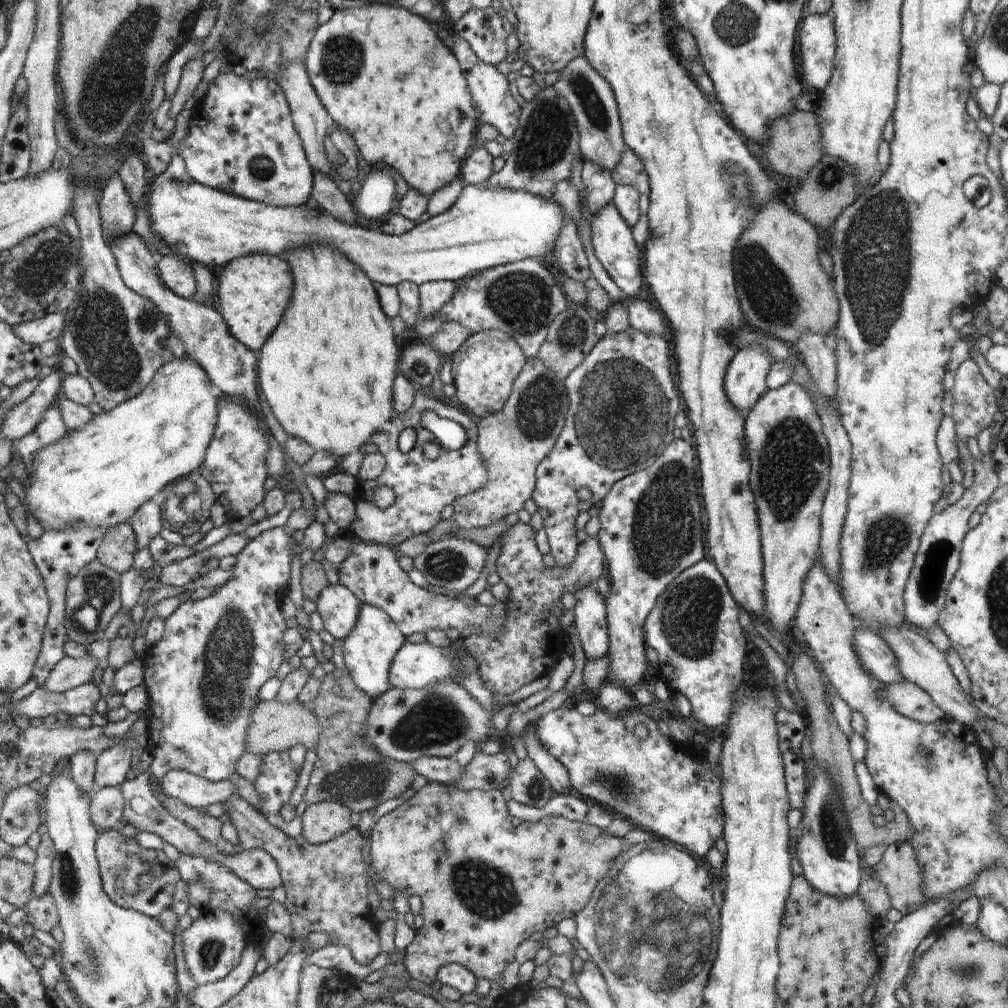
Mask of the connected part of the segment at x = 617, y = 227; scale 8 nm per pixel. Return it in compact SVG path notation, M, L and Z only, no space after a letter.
M612 202L597 210L590 218L592 248L596 258L610 275L610 278L621 288L626 300L636 298L645 283L643 269L640 269L642 252L634 242L631 228L626 224L616 205Z

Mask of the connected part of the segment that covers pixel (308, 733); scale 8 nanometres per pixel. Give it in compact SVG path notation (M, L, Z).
M276 700L260 701L250 713L245 752L262 756L273 752L289 751L296 744L302 744L304 748L310 750L317 748L320 731L317 716L313 710L306 709L301 702L286 704Z

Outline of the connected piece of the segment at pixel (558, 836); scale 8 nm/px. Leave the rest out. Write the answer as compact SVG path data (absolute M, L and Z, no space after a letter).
M428 782L414 796L405 800L395 810L380 817L371 833L370 856L372 867L376 870L379 880L384 880L396 891L406 891L410 896L417 894L420 896L423 907L421 918L424 918L424 925L415 931L415 939L408 947L401 952L407 974L414 980L420 980L426 984L432 984L437 979L437 972L446 963L458 963L465 966L478 979L489 980L494 986L499 987L502 980L502 972L506 970L507 964L514 962L516 948L522 944L523 940L528 940L534 932L546 931L556 925L564 918L574 918L591 899L596 885L606 876L611 869L611 864L627 850L634 846L626 843L622 837L610 835L604 829L592 826L591 824L571 821L564 817L549 816L542 817L538 822L524 821L519 826L514 827L511 821L511 814L507 809L507 802L502 797L500 790L463 791L450 785Z

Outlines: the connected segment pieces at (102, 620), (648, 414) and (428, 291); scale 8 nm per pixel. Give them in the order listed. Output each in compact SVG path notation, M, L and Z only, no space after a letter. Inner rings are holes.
M98 559L90 561L67 584L65 594L64 626L67 637L89 650L90 644L104 639L104 630L112 617L121 609L121 574L102 564Z
M630 326L624 332L608 334L599 339L582 364L562 381L569 402L565 425L554 448L536 469L536 484L531 496L537 512L543 518L543 529L555 564L560 568L569 567L576 558L579 542L574 525L578 514L591 506L599 506L613 484L621 478L652 466L673 441L675 416L682 404L672 382L671 355L672 349L663 336L645 333ZM579 488L590 490L591 497L587 501L578 499L576 491Z
M441 280L428 281L419 286L419 314L420 321L416 321L418 326L426 317L434 317L440 309L452 298L456 292L459 282Z

